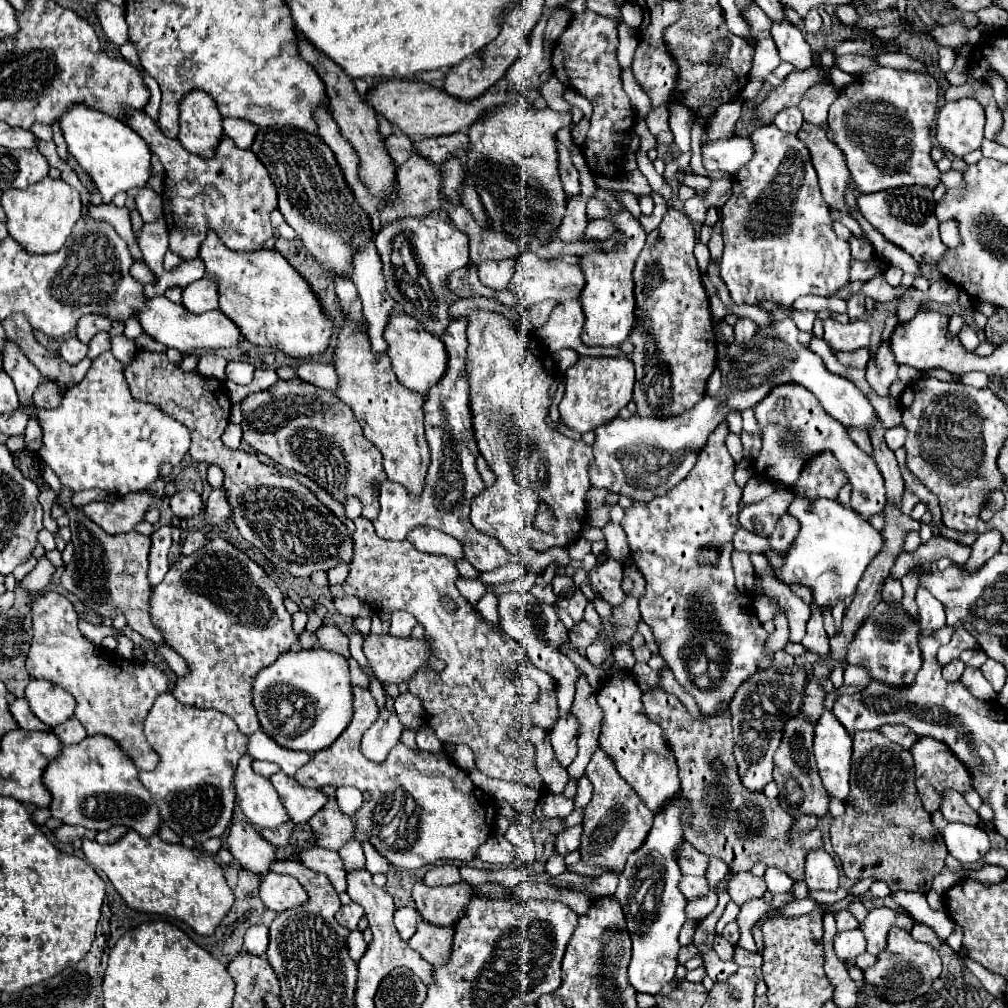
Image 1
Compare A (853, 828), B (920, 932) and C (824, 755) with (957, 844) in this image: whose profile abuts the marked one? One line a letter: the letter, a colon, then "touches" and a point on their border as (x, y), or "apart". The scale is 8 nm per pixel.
A: touches (943, 842)
B: apart
C: apart

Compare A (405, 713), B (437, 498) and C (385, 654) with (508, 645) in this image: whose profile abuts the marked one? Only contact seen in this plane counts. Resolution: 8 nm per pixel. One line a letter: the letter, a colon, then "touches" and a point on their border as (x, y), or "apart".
A: touches (421, 704)
B: touches (382, 537)
C: touches (429, 647)

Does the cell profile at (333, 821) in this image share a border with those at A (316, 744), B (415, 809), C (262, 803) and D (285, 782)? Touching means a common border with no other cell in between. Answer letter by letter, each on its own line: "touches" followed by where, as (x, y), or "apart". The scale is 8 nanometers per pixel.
A: apart
B: touches (354, 823)
C: apart
D: touches (319, 810)

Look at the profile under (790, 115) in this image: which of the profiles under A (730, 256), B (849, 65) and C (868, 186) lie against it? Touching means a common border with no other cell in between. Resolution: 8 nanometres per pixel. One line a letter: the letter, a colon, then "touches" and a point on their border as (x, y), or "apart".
A: touches (782, 131)
B: apart
C: apart

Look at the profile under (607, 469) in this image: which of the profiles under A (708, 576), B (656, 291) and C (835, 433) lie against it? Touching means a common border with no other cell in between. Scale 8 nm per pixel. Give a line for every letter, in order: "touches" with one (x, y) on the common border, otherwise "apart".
A: touches (689, 470)
B: touches (671, 416)
C: touches (810, 394)

